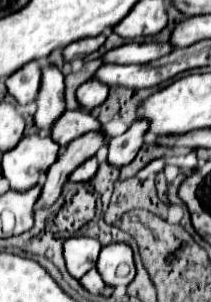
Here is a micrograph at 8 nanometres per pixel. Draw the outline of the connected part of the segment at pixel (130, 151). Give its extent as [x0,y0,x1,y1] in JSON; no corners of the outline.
[108,118,150,168]

